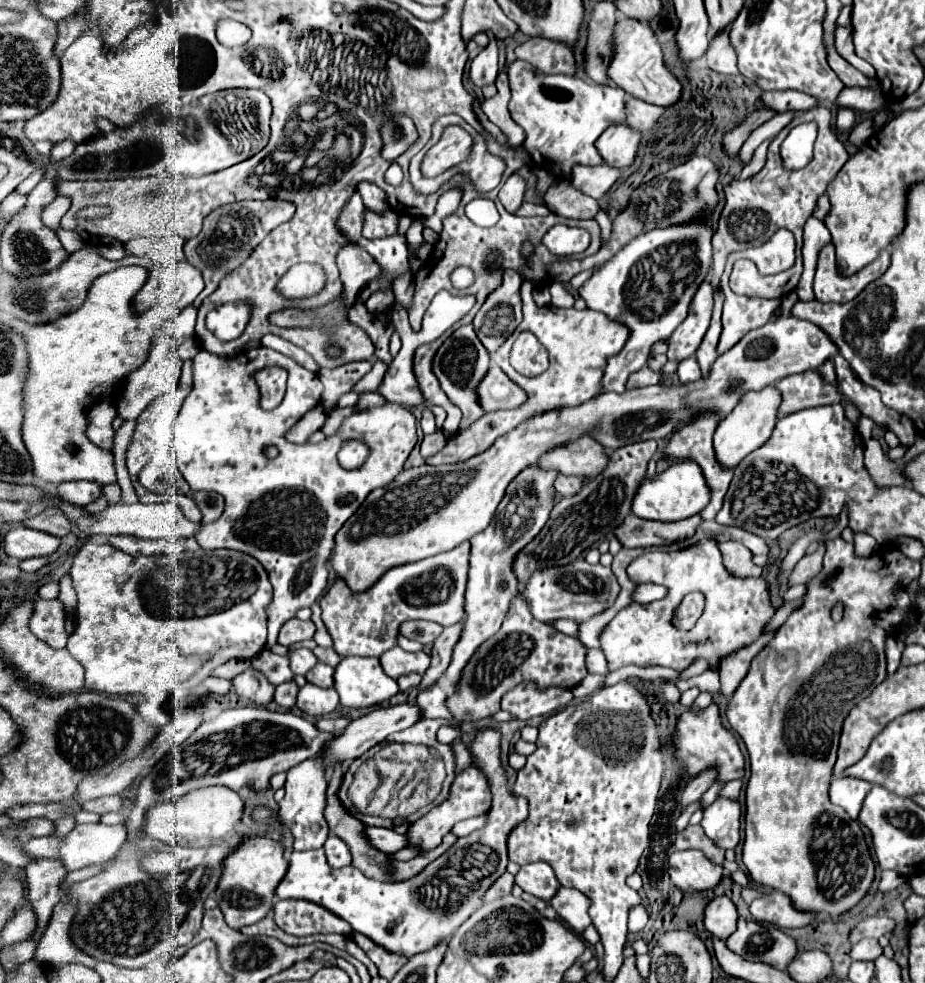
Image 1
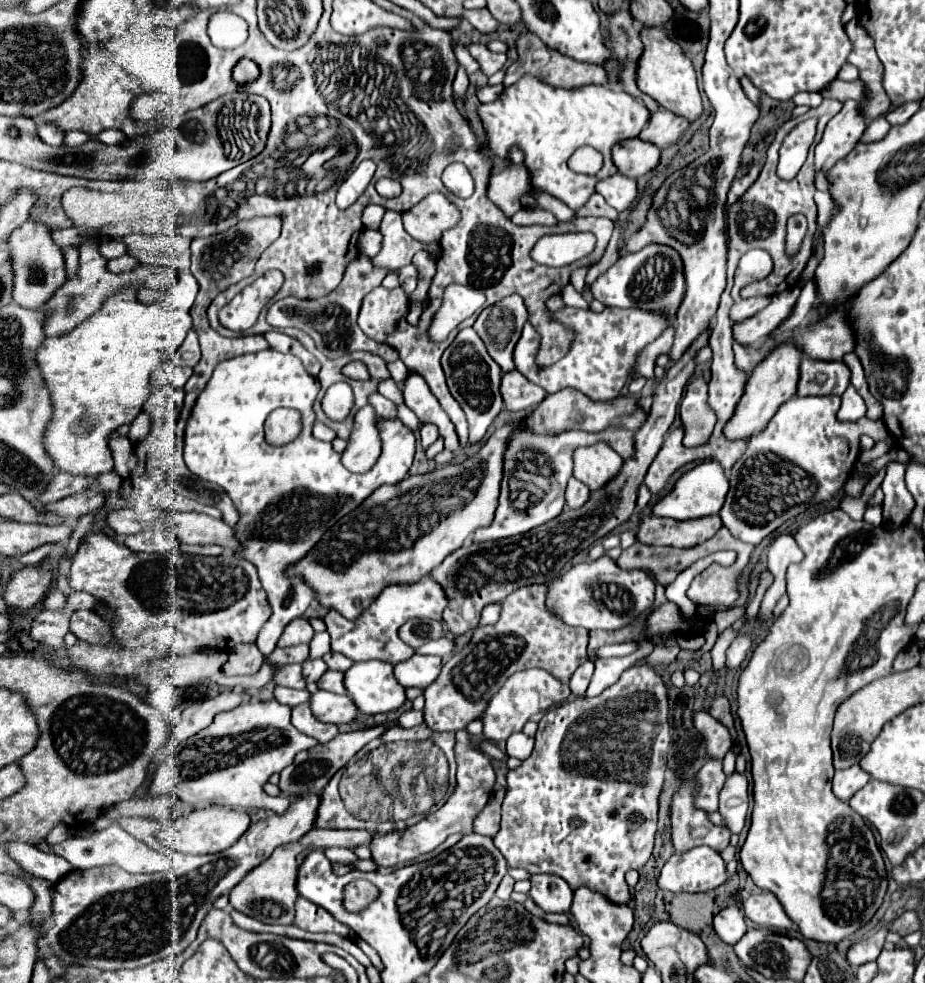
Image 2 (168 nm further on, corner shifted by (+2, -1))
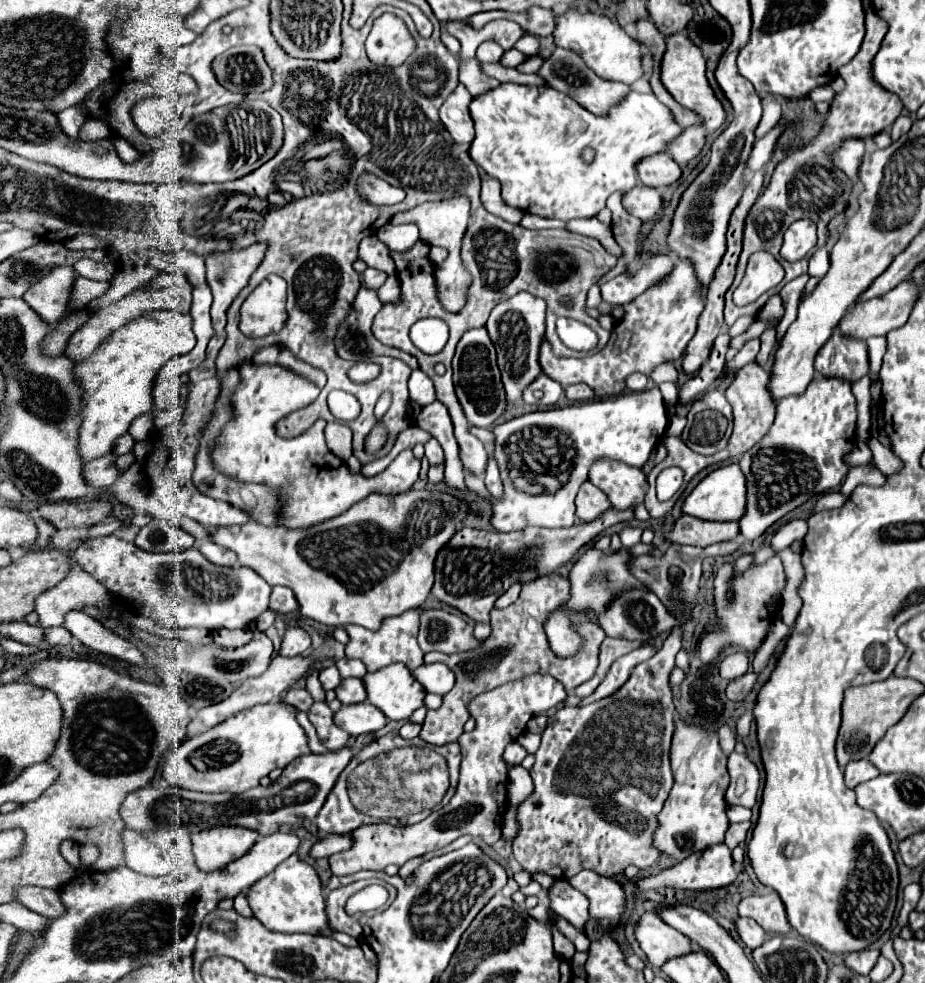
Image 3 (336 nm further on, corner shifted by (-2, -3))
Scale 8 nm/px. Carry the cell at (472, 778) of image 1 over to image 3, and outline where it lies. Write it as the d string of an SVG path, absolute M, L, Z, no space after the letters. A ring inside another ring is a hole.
M527 676L523 680L513 680L491 692L475 696L468 704L469 714L475 720L475 728L461 734L459 738L463 766L453 800L431 812L425 820L411 826L391 826L387 822L381 822L355 828L349 834L353 840L351 848L329 858L331 872L335 876L349 876L359 870L385 870L389 864L403 866L407 860L435 852L465 834L479 838L487 846L493 846L501 836L501 818L506 810L509 766L503 760L503 750L509 742L525 732L525 726L533 716L557 706L565 700L565 696L565 688L553 676Z

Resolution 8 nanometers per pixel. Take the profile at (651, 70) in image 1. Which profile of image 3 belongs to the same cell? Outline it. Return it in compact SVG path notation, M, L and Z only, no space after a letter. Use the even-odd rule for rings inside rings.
M685 32L667 38L667 52L661 64L661 80L665 88L669 88L669 92L675 96L679 104L683 104L685 108L693 108L695 112L699 112L699 116L703 116L703 124L707 126L707 132L715 132L725 122L725 108L717 100L713 88L709 86L705 72L707 72L707 60Z

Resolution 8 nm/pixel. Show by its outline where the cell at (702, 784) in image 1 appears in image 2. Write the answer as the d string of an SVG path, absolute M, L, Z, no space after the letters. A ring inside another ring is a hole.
M697 708L693 712L693 720L695 720L695 728L701 734L703 742L705 742L705 750L707 750L707 758L709 760L723 760L727 750L731 748L731 736L729 730L721 724L715 722L705 708Z

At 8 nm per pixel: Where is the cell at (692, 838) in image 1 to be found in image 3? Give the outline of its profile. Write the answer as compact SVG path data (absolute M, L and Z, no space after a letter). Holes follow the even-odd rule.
M699 716L695 720L675 720L669 760L675 782L663 810L657 814L659 826L653 834L653 846L659 852L681 862L693 852L701 852L713 844L723 842L725 838L725 830L729 828L729 820L725 814L725 792L729 784L725 768L727 756L719 746L717 730L707 726L705 718Z

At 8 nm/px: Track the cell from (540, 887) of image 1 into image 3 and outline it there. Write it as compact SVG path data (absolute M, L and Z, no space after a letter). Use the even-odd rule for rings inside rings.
M557 880L551 890L549 890L549 900L551 900L551 910L569 920L575 928L583 930L583 926L589 920L589 900L583 896L579 890L571 888L567 880Z

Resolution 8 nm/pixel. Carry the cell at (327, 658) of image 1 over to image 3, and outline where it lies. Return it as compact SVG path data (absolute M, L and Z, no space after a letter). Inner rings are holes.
M351 658L337 660L337 668L339 668L343 678L363 678L367 674L365 664L359 660L351 660Z

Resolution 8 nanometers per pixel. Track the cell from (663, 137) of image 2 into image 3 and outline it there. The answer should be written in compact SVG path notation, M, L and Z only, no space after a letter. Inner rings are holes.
M685 128L683 136L679 136L679 140L671 142L669 154L673 156L673 160L679 166L687 166L705 146L705 128Z

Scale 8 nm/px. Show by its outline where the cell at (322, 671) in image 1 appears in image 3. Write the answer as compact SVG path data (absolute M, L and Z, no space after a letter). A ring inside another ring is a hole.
M345 678L343 684L335 690L337 698L347 706L347 704L359 704L367 700L367 690L363 680L359 678Z

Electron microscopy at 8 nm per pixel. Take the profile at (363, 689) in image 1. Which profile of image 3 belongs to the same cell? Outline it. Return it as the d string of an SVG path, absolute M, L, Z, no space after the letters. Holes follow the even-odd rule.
M391 664L363 678L367 700L389 720L407 720L425 702L425 688L411 676L403 664Z

